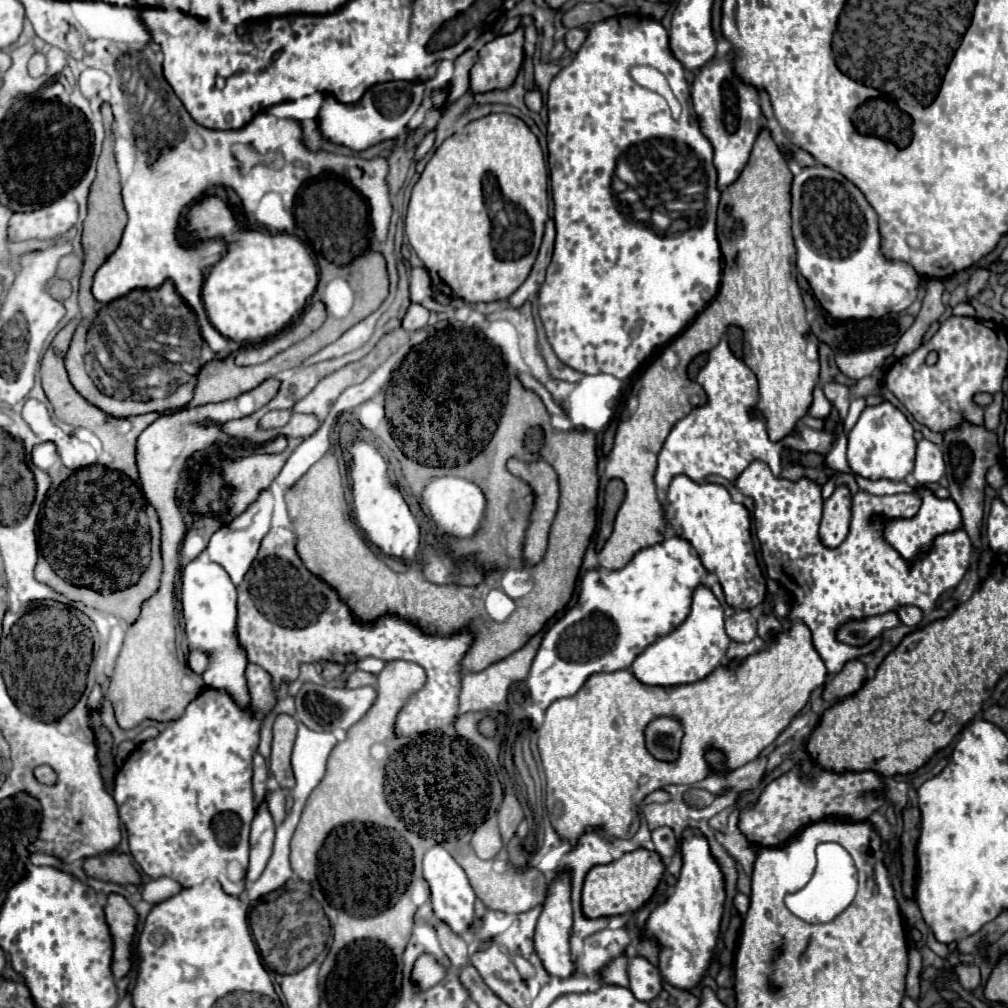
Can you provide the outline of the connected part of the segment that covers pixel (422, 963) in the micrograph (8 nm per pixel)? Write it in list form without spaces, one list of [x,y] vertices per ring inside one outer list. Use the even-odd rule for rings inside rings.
[[[423,953],[417,957],[413,971],[411,971],[411,983],[415,991],[427,991],[433,985],[437,985],[447,975],[447,969],[437,961],[433,953]]]

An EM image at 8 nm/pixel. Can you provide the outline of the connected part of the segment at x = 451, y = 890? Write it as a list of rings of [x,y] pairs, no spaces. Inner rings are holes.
[[[435,845],[423,857],[423,875],[431,887],[431,901],[433,901],[435,919],[443,919],[459,935],[469,931],[469,927],[475,919],[475,911],[473,911],[475,891],[469,885],[469,879],[467,879],[465,871],[461,869],[461,865],[441,845]]]

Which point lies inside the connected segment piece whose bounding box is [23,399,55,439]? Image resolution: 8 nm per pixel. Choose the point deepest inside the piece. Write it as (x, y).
(35, 414)

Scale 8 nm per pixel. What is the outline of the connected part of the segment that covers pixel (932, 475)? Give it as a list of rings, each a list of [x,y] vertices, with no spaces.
[[[923,439],[917,445],[917,459],[915,459],[915,469],[913,469],[913,477],[919,485],[931,485],[937,483],[945,473],[945,461],[943,461],[943,453],[941,449]]]

